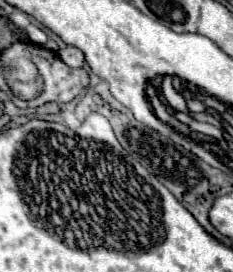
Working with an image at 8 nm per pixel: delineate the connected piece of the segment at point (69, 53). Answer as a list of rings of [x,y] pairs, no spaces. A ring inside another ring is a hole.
[[[74,46],[62,48],[62,50],[58,52],[58,56],[60,56],[68,66],[72,66],[72,68],[80,68],[80,66],[84,66],[84,62],[86,62],[82,50],[78,50],[78,48],[74,48]]]

